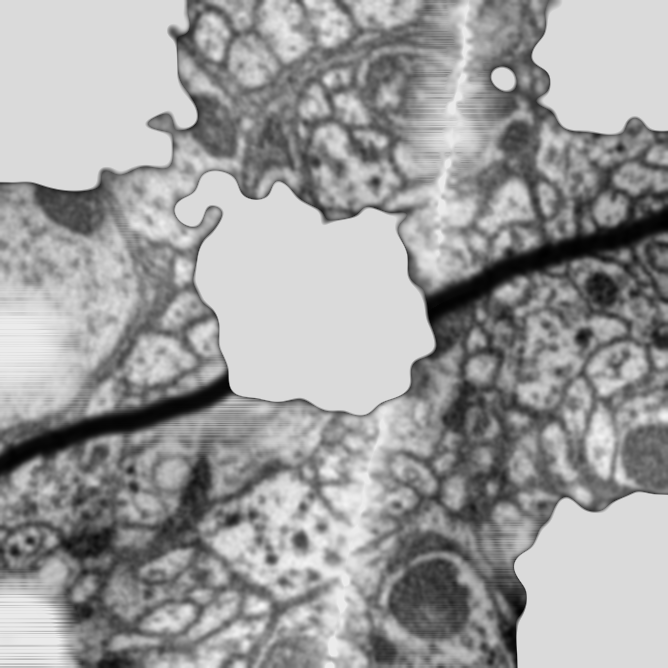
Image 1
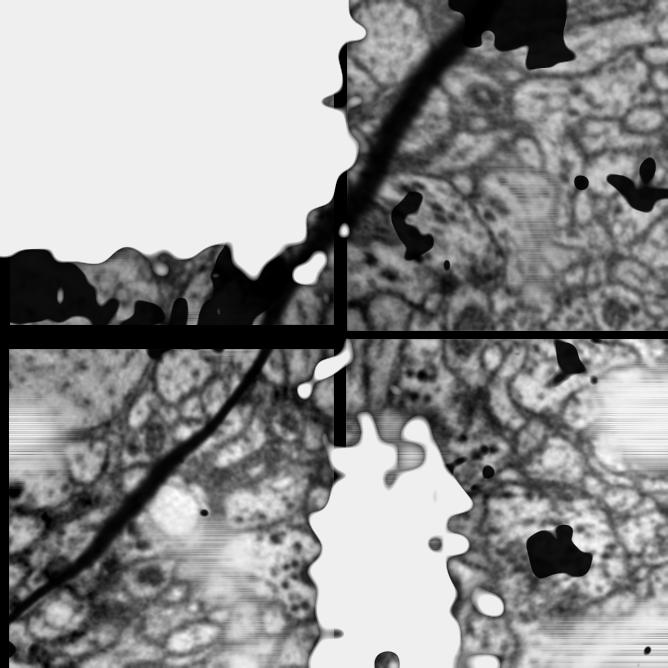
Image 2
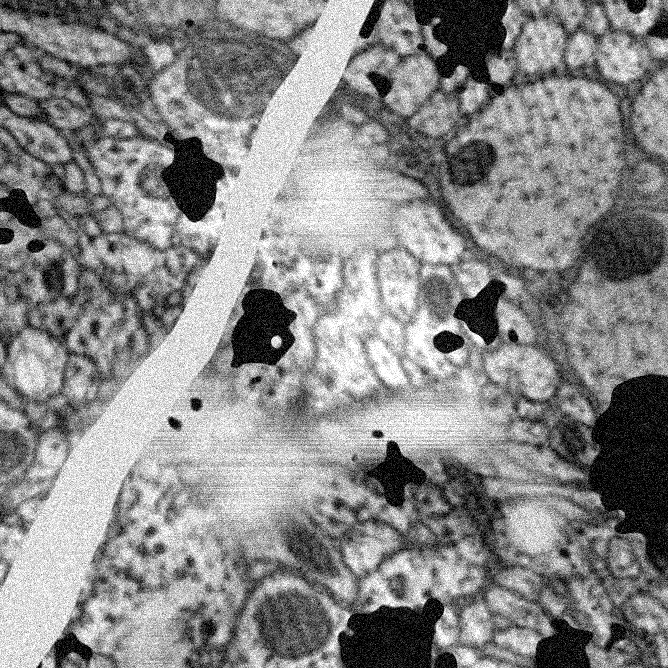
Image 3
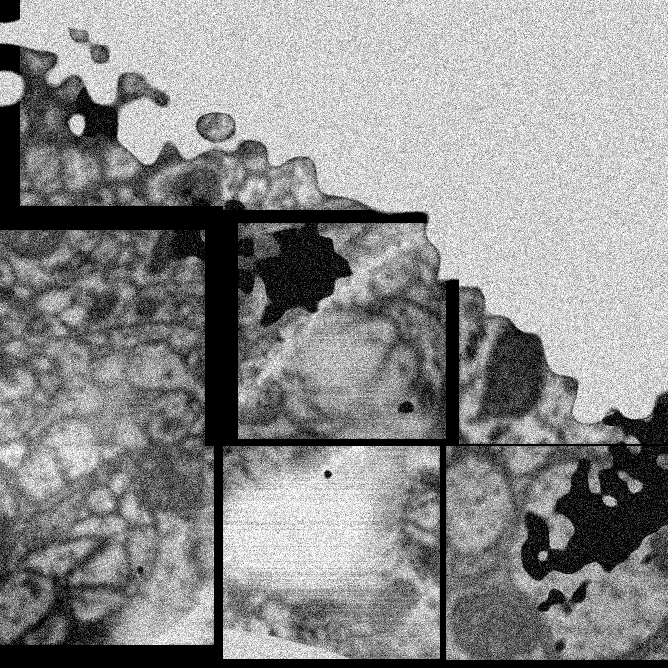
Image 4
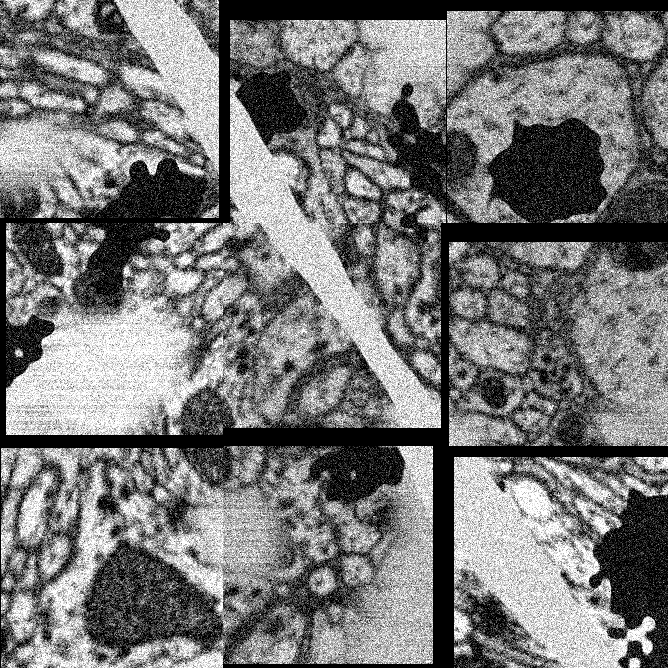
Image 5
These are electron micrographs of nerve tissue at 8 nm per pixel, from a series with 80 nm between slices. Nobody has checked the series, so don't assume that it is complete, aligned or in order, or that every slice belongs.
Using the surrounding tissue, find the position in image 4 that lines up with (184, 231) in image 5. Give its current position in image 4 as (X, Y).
(28, 266)

